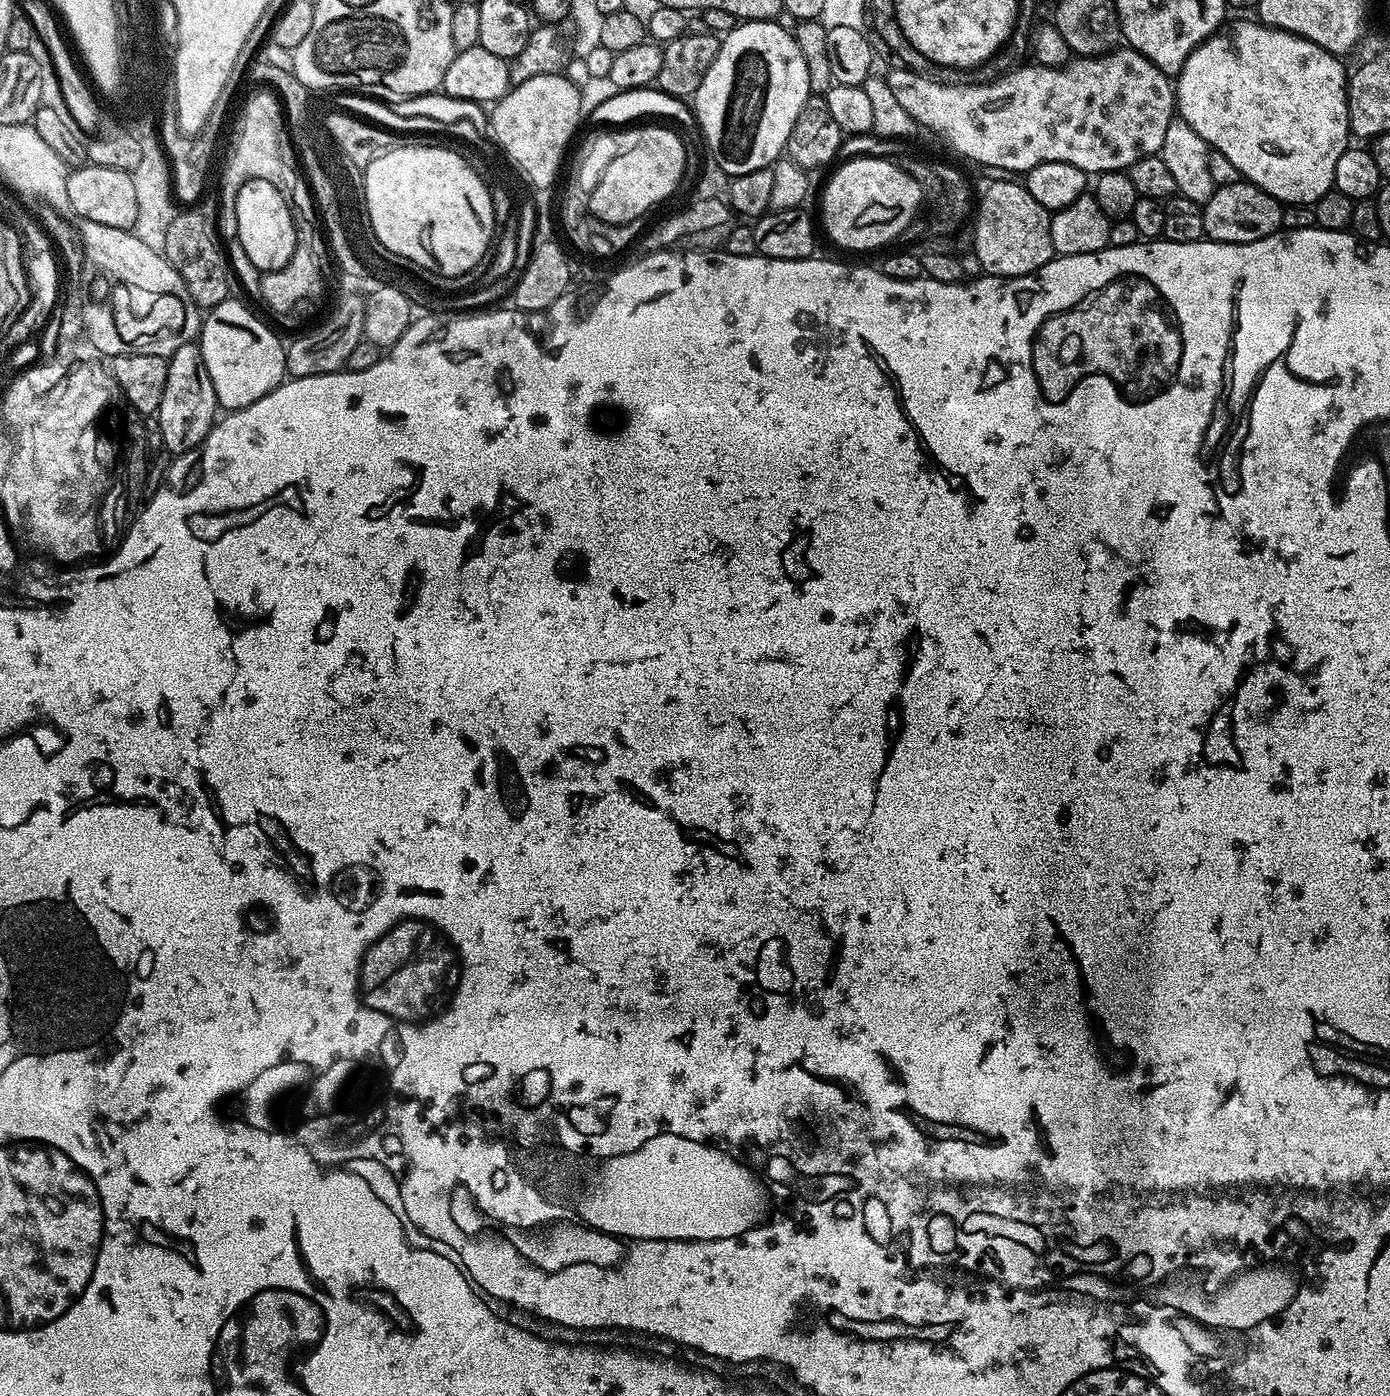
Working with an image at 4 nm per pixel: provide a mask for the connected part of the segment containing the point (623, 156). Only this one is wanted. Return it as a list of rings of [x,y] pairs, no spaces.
[[[648,128],[637,144],[620,150],[589,191],[587,211],[596,215],[604,226],[626,225],[631,220],[647,217],[655,204],[660,204],[685,179],[686,146],[676,132],[668,128]]]

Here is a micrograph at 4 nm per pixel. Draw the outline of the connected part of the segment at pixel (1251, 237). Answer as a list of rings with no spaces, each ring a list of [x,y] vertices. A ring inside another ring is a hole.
[[[1240,179],[1233,184],[1221,184],[1204,205],[1204,234],[1220,244],[1249,244],[1267,236],[1275,236],[1284,222],[1285,205],[1266,190]]]

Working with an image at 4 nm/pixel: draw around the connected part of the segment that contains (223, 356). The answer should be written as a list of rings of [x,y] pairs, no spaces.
[[[223,300],[203,317],[198,333],[200,353],[214,386],[216,403],[221,409],[250,406],[284,383],[285,341],[279,340],[240,300]]]

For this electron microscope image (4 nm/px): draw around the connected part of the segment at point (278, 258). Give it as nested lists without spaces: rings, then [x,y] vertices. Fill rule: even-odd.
[[[254,178],[248,180],[240,190],[238,190],[237,202],[237,238],[238,242],[242,242],[242,250],[246,254],[246,258],[250,258],[254,266],[257,267],[262,274],[273,272],[274,270],[282,270],[282,266],[286,266],[296,249],[296,238],[298,235],[298,224],[294,219],[293,205],[286,202],[286,198],[282,198],[282,194],[278,194],[278,190],[274,190],[274,186],[270,186],[270,182],[262,182],[262,178]]]

